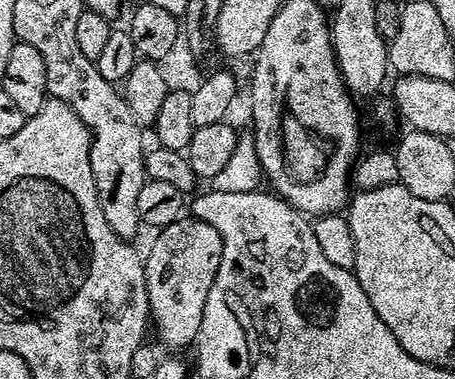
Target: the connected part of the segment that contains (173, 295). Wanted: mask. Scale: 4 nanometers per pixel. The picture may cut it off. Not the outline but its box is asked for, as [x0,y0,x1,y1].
[144,216,222,352]

